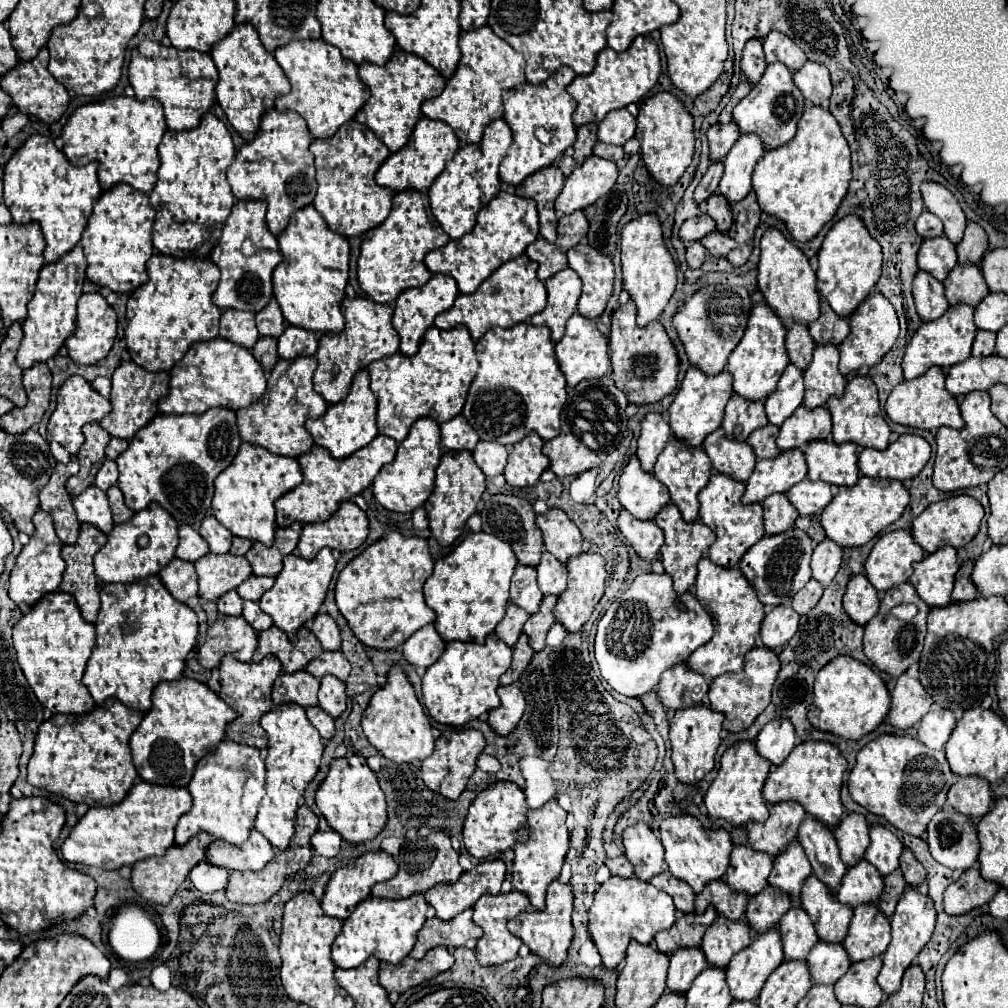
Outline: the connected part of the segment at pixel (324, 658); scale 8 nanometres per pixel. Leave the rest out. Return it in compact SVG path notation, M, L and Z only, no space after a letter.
M322 652L316 660L312 660L306 666L306 672L312 674L312 676L316 676L316 678L332 674L338 680L346 682L346 678L350 674L350 662L340 652Z

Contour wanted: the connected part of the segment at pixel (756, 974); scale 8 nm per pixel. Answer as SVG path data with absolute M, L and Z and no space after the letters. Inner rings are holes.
M776 928L756 936L756 940L738 952L726 968L726 984L734 1000L756 1000L764 982L784 960L782 940Z

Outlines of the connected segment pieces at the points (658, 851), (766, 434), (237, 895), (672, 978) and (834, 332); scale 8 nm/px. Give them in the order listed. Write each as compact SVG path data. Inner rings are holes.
M634 824L624 830L624 856L634 866L634 876L650 882L650 878L666 870L664 848L658 836L646 824Z
M768 424L766 428L758 428L748 436L748 444L752 446L754 454L758 460L762 458L776 458L778 456L778 446L776 446L776 436L778 436L778 428L774 428L772 424Z
M300 806L298 816L296 816L296 832L294 832L294 838L290 842L290 848L286 852L278 852L276 858L262 872L232 872L228 888L226 888L228 900L240 902L240 904L252 904L252 906L268 902L282 888L286 878L294 876L298 870L304 870L306 864L310 862L310 858L312 858L310 838L316 830L318 830L318 816L308 806Z
M694 948L694 952L674 952L670 956L670 968L668 968L668 980L666 986L672 994L686 994L694 982L694 978L704 970L706 958L700 948Z
M820 300L820 318L810 324L810 336L816 344L834 344L840 346L848 336L848 322L840 318L826 300Z

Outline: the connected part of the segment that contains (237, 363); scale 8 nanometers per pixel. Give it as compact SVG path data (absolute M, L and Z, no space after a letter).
M216 338L210 342L192 344L186 356L170 372L170 394L160 400L162 414L202 414L210 408L240 410L260 400L266 390L266 376L252 352Z

